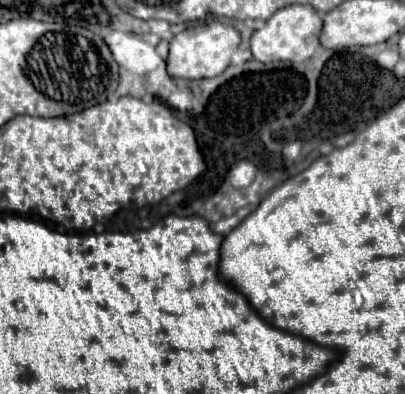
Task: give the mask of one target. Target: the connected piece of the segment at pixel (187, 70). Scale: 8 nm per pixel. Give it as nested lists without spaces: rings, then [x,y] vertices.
[[[221,20],[189,26],[171,40],[171,48],[169,48],[169,56],[167,56],[167,70],[175,78],[189,78],[189,80],[215,78],[225,72],[225,68],[229,66],[231,56],[239,48],[239,44],[241,44],[239,30]]]

